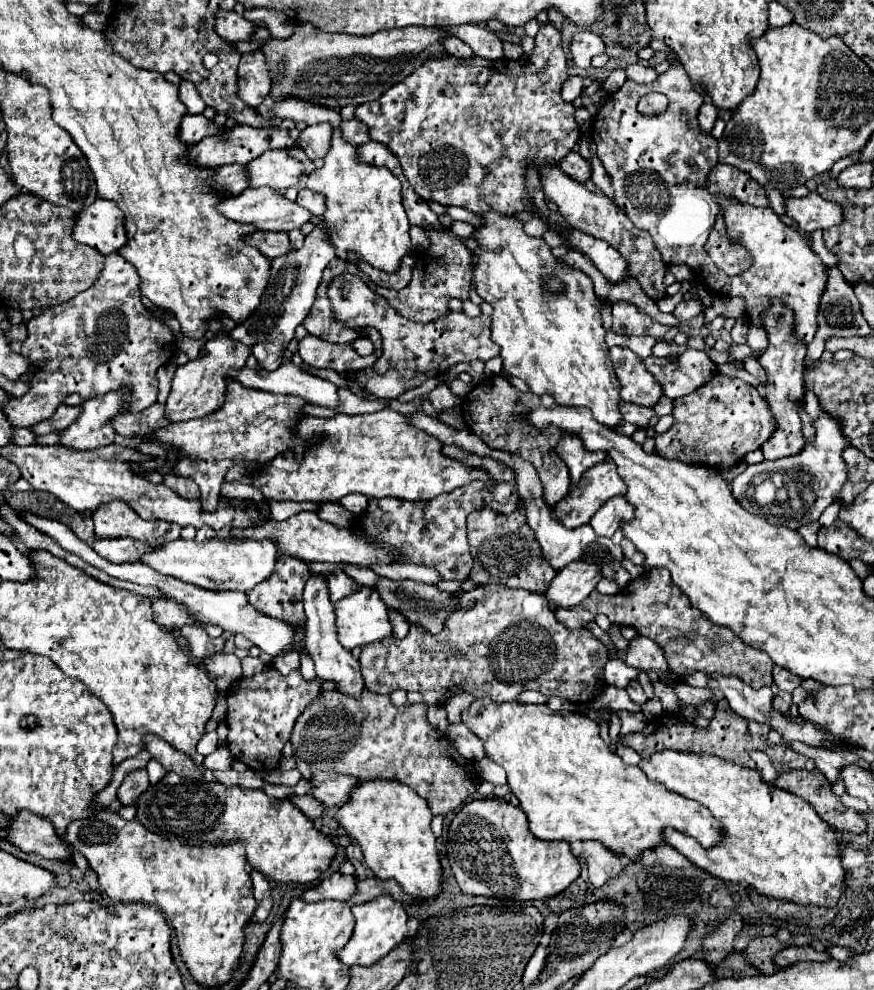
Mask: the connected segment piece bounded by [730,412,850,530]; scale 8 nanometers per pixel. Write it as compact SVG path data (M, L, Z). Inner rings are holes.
M822 412L820 418L814 420L814 426L816 426L816 440L812 444L806 444L800 454L780 458L780 460L764 460L760 464L748 466L740 476L736 476L730 482L732 496L742 504L742 508L746 508L754 516L760 516L760 518L764 516L774 526L786 526L786 528L798 530L804 524L816 522L824 512L824 508L828 508L838 498L840 488L846 480L846 464L842 458L842 450L850 444L842 436L840 424L832 420L832 416L828 416L826 412ZM774 472L782 474L782 480L784 480L782 490L786 492L786 498L780 498L776 494L772 504L762 506L756 502L754 490L764 480L764 476L772 478Z

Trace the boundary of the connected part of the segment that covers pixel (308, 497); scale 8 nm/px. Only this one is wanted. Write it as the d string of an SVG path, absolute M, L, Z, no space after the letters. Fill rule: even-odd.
M384 408L374 414L336 414L332 418L304 416L298 422L302 438L320 436L322 440L308 448L300 462L278 464L272 460L266 472L252 472L254 486L266 486L266 498L292 502L338 502L348 494L364 494L368 498L394 496L400 500L432 500L438 494L452 492L474 480L492 482L494 478L482 468L470 468L458 460L442 454L442 442L424 430L410 424L410 420Z

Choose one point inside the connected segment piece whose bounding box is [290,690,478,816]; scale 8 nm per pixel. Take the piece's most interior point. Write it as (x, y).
(367, 737)

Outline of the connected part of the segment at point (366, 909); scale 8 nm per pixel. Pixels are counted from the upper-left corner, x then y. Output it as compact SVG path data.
M378 896L378 900L370 900L366 904L352 906L352 914L356 918L356 928L350 942L338 952L338 958L348 966L372 966L380 958L384 958L390 950L394 950L402 940L408 938L408 914L404 904L394 900L392 896Z

